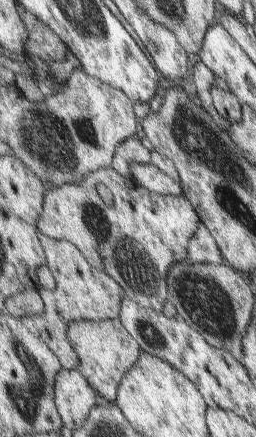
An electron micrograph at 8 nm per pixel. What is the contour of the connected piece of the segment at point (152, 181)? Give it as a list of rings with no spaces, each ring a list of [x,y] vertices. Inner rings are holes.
[[[138,162],[130,164],[131,178],[144,189],[152,190],[158,195],[170,195],[178,197],[183,195],[180,183],[174,181],[172,177],[166,175],[154,164],[144,165]]]

